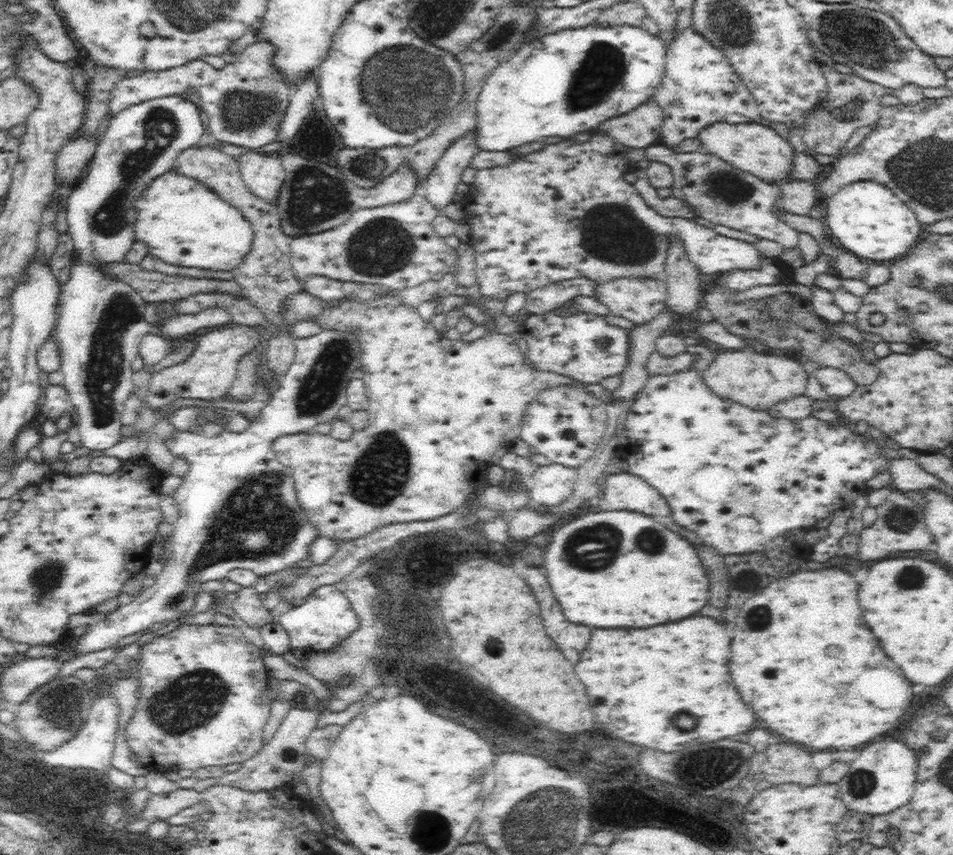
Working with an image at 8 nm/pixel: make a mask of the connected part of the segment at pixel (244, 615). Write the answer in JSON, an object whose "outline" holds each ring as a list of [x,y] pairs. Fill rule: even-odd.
{"outline":[[[242,588],[237,595],[230,604],[232,615],[241,618],[252,628],[262,628],[269,621],[269,613],[260,601],[259,593],[254,588]]]}

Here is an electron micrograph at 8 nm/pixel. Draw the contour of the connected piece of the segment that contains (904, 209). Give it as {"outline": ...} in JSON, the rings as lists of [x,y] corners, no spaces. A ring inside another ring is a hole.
{"outline":[[[854,182],[841,188],[823,204],[822,221],[826,222],[827,230],[830,228],[832,238],[844,248],[850,248],[848,252],[872,260],[892,260],[908,254],[922,232],[916,214],[888,188],[876,182]]]}

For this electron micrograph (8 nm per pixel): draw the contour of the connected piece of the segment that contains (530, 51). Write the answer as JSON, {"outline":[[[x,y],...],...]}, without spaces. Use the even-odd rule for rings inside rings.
{"outline":[[[620,21],[616,25],[569,28],[522,44],[512,57],[500,62],[484,79],[477,97],[476,145],[478,150],[507,151],[529,142],[541,141],[544,136],[564,139],[580,132],[593,132],[604,121],[629,114],[650,100],[662,82],[667,61],[666,44],[652,36],[639,24]]]}

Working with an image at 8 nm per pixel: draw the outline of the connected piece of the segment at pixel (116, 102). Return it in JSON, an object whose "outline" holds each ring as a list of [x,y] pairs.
{"outline":[[[258,41],[247,47],[233,63],[226,63],[221,69],[196,59],[171,69],[146,71],[141,75],[120,78],[112,90],[108,115],[114,118],[118,112],[132,104],[139,104],[151,98],[183,96],[192,90],[198,95],[200,110],[208,116],[208,134],[214,136],[217,142],[257,150],[277,140],[277,130],[290,104],[292,84],[287,84],[283,78],[284,74],[271,63],[273,56],[276,56],[276,47],[268,42]]]}

